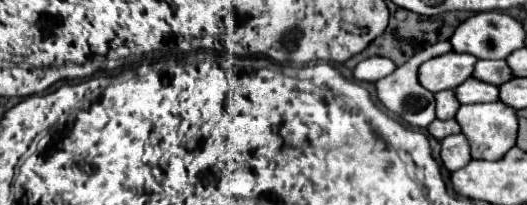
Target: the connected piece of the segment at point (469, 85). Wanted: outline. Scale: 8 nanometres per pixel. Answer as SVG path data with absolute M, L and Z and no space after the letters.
M469 78L455 88L455 96L461 104L495 102L499 98L499 88L493 84L485 84L485 82L479 82L475 78Z

